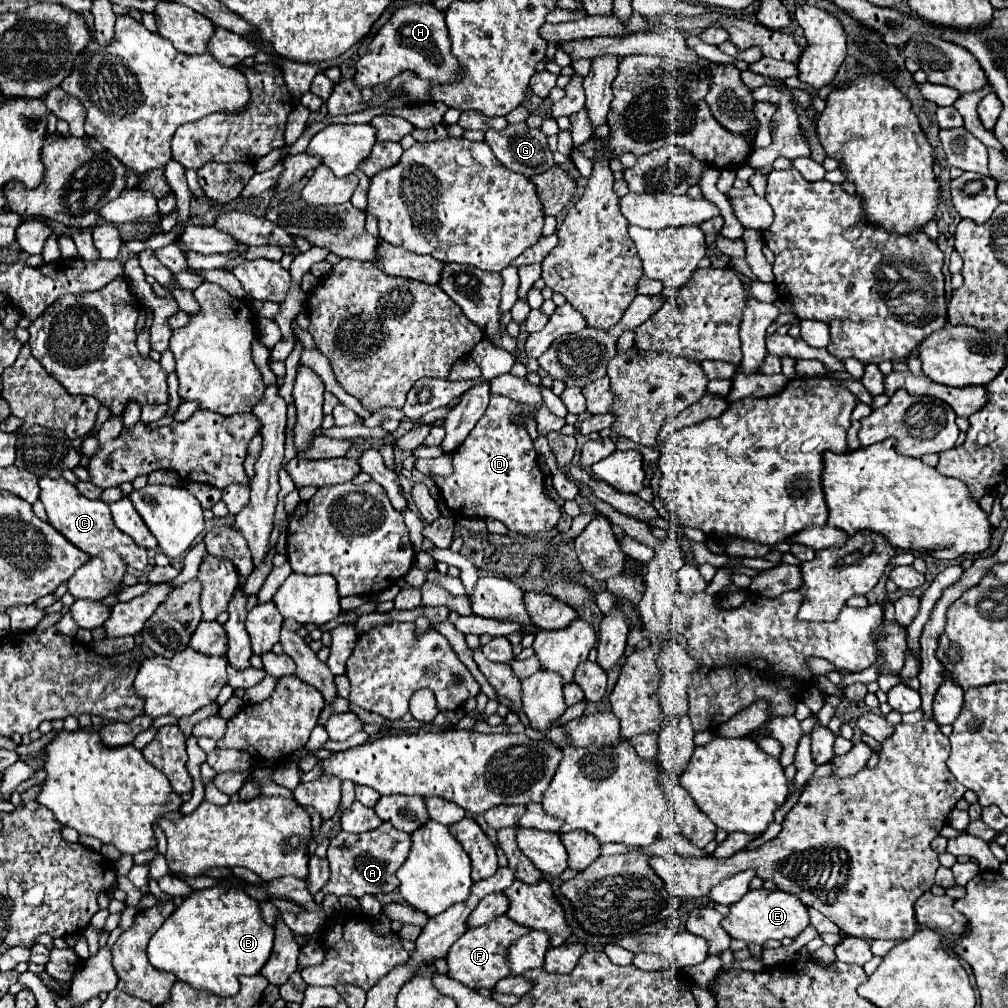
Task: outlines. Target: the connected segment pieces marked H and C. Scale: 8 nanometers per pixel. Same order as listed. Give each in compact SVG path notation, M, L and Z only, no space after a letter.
M409 4L399 8L391 20L375 34L369 50L355 62L353 82L361 92L361 104L369 104L375 94L375 86L389 82L401 72L413 72L419 78L427 78L431 84L453 84L461 76L461 64L451 54L451 40L445 26L445 14L437 12L431 4Z
M39 478L39 488L41 488L41 502L45 504L45 510L47 510L47 516L49 516L49 522L55 530L59 530L73 546L81 548L83 552L87 552L89 556L97 556L97 552L105 550L105 548L111 548L111 550L117 550L127 566L133 570L133 572L143 572L145 566L147 566L147 550L133 544L133 540L129 540L129 536L125 536L123 532L117 532L113 520L111 520L111 510L105 502L99 502L99 500L89 500L85 496L81 496L77 492L77 488L73 484L69 484L65 478Z

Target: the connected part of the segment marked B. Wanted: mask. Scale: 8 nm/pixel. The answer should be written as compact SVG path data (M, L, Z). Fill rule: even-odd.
M219 884L191 892L149 940L149 960L157 970L173 972L181 982L215 996L235 996L239 976L255 976L273 948L273 926L265 924L259 902L237 884Z

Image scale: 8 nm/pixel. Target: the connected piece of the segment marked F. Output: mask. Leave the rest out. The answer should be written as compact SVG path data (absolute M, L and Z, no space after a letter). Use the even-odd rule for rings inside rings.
M505 914L493 918L491 922L471 928L467 930L449 950L447 954L447 964L449 964L449 978L469 986L469 988L487 988L493 990L493 986L509 976L509 964L505 960L507 956L507 948L513 940L517 940L519 936L523 936L525 932L529 932L529 928L519 926L517 922L509 920Z

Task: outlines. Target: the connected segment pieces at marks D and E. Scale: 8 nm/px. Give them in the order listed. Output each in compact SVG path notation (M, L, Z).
M491 394L491 402L465 442L453 450L451 476L433 476L449 510L457 516L495 518L509 530L519 534L537 534L557 526L561 510L545 498L545 474L537 464L537 454L525 426L515 424L515 416L533 418L533 408L519 404L507 396Z
M749 890L739 902L729 906L731 912L723 920L723 928L729 932L731 938L743 940L743 942L755 942L763 944L767 940L783 940L783 938L795 938L799 932L803 932L809 926L809 910L807 906L789 892L783 890Z

